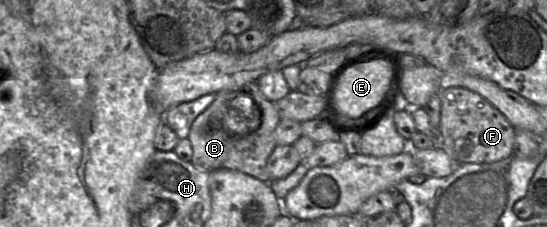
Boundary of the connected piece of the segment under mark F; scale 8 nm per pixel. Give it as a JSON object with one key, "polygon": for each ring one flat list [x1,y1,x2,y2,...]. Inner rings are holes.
{"polygon":[[462,87,440,91,442,147,459,164,492,163,515,154,516,129,480,94]]}

